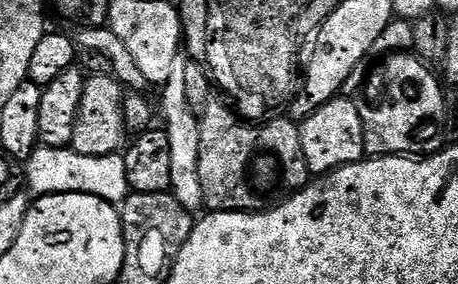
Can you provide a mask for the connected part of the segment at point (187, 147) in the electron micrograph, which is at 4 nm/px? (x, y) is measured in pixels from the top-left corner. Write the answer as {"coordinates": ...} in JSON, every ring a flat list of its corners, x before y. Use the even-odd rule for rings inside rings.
{"coordinates":[[178,66,162,86,164,98,158,102,162,111,162,128,170,138,170,170,172,178,171,193,182,202,186,211,199,213,204,208,202,178,199,177,198,154,200,153,200,118,186,98,186,74],[164,120,164,124,163,124]]}

